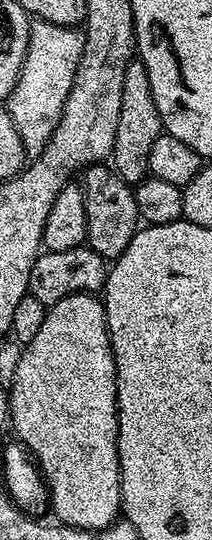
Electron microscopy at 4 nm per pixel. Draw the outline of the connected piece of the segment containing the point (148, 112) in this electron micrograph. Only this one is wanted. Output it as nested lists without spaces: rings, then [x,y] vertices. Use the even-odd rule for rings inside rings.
[[[140,60],[129,62],[123,76],[123,108],[119,108],[119,128],[115,132],[111,155],[111,165],[124,182],[136,184],[149,174],[151,144],[162,133],[161,117],[151,96],[151,80],[147,80],[147,68]]]

